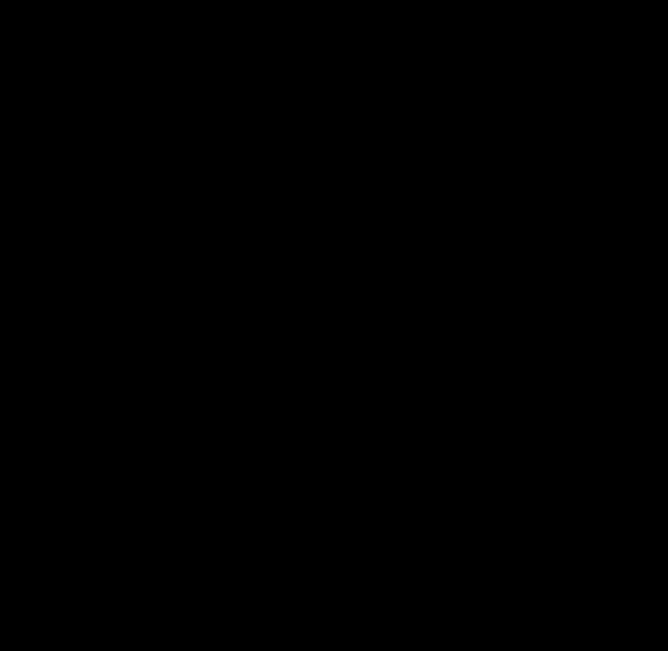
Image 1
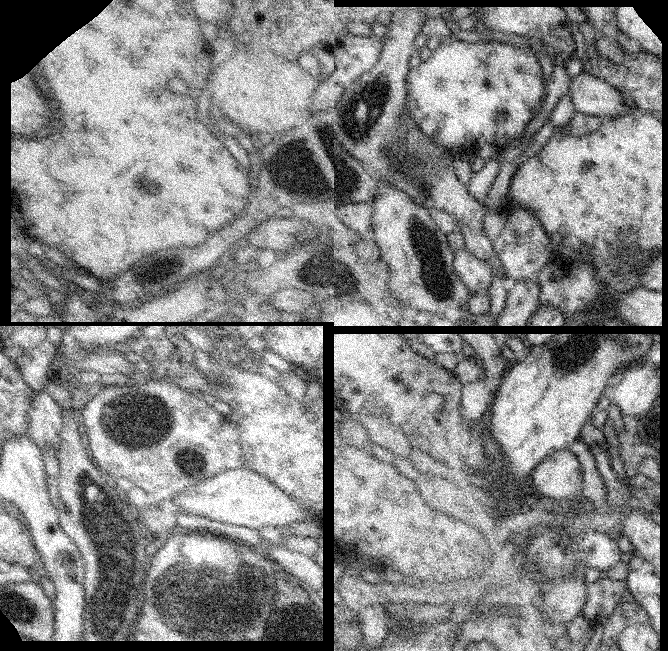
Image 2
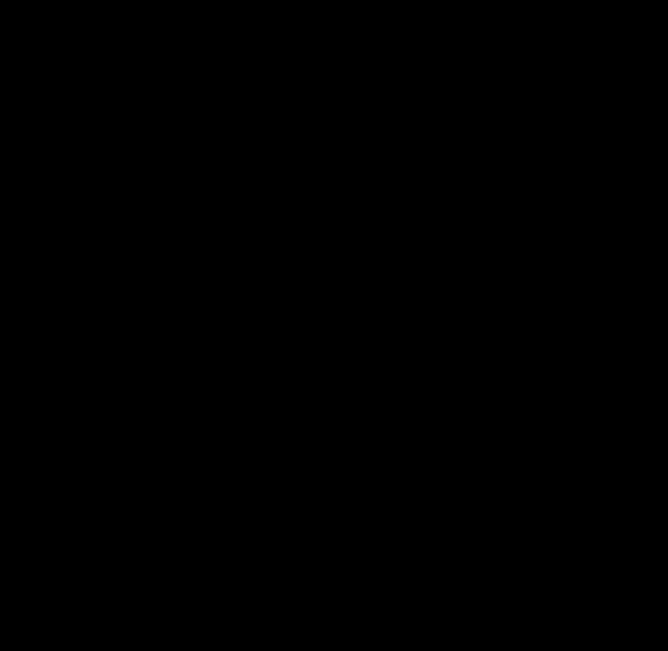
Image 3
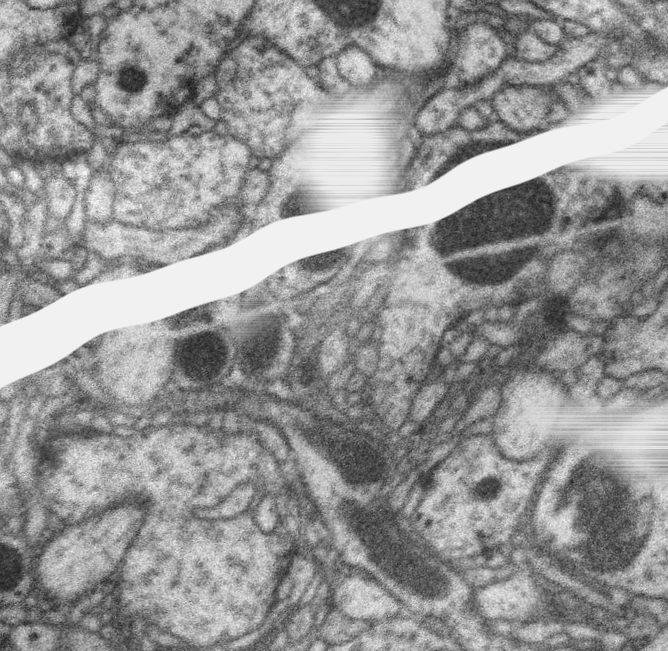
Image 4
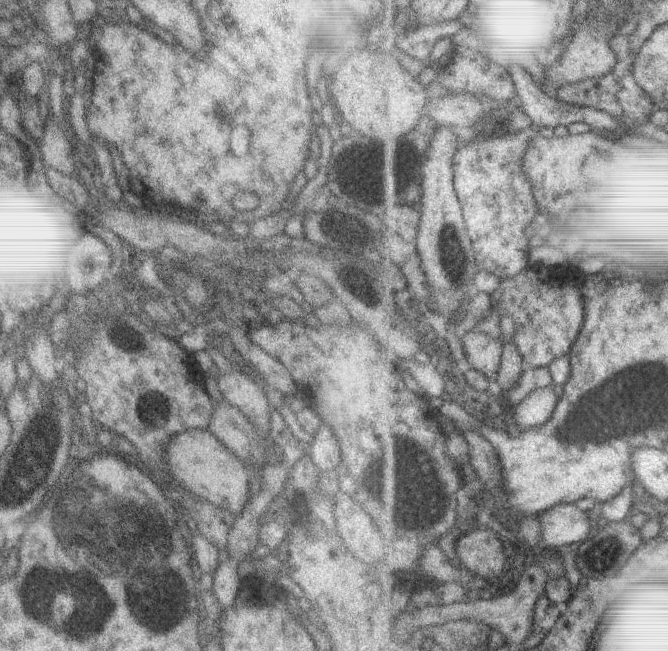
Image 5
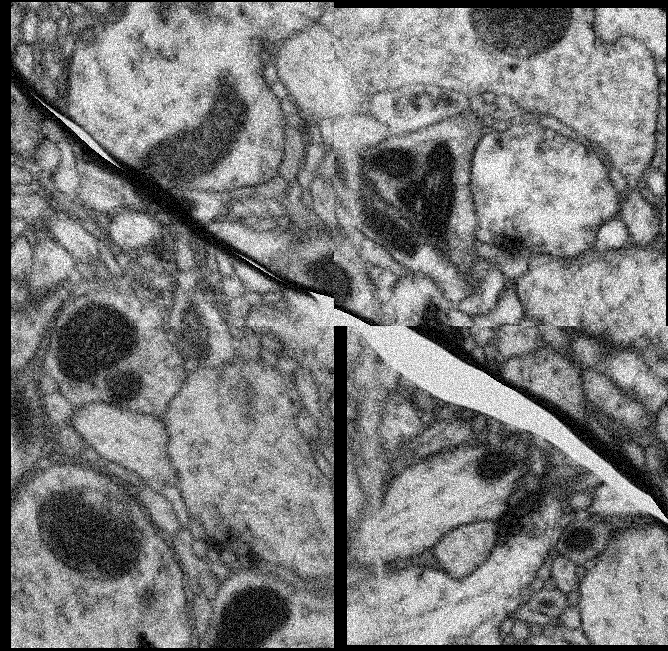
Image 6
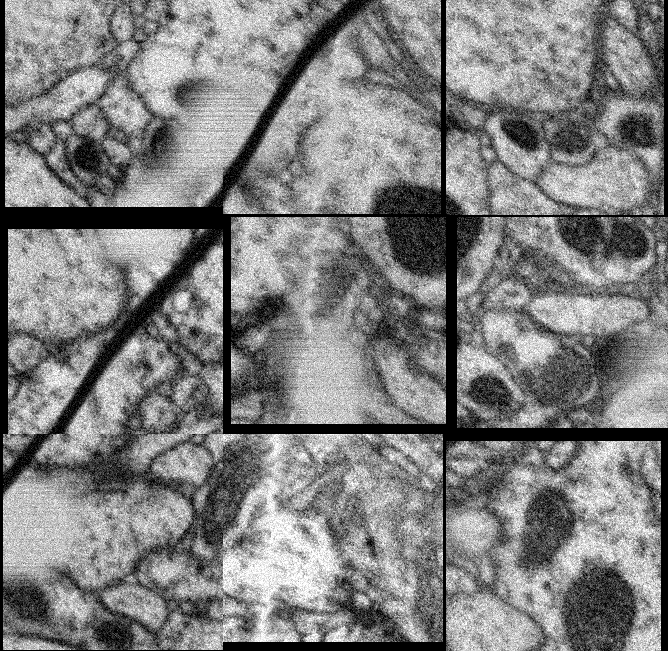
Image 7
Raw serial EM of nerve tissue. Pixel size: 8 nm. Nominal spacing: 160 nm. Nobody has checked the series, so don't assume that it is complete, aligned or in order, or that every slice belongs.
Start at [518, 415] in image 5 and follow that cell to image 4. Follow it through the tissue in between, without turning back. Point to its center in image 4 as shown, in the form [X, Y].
[355, 64]

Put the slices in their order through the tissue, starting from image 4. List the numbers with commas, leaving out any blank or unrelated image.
4, 5, 2, 6, 7

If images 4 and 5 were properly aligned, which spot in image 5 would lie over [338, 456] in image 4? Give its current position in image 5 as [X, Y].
[230, 281]

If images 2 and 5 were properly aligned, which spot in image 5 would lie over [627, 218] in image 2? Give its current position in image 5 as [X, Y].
[652, 360]

